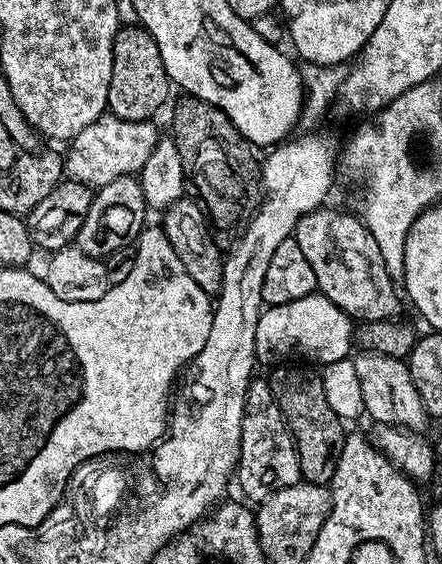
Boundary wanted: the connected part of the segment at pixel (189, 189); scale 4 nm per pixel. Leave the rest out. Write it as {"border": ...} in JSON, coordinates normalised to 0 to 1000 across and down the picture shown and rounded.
{"border":[[[432,170],[410,176],[389,202],[385,241],[403,262],[403,277],[412,277],[416,335],[423,349],[457,369],[491,431],[523,433],[570,395],[588,365],[590,289],[570,275],[566,254],[493,190]]]}

